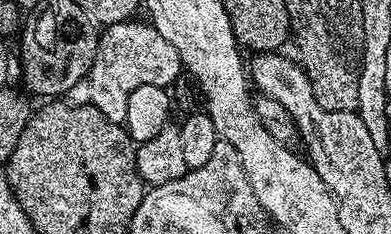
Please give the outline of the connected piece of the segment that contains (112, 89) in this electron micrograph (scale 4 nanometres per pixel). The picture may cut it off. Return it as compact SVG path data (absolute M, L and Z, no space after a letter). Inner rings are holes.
M131 20L112 24L99 33L96 60L90 69L90 105L94 106L108 120L119 124L126 121L126 101L140 84L156 84L173 87L184 67L180 52L149 21Z

